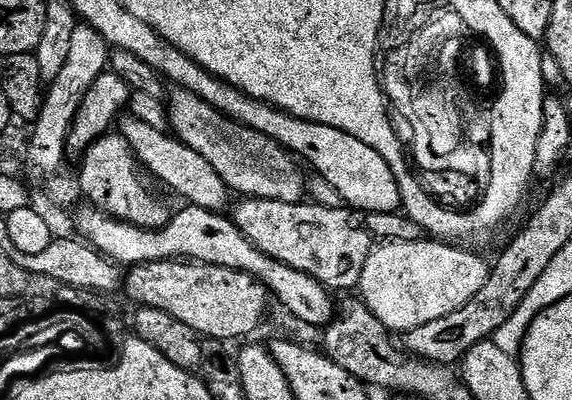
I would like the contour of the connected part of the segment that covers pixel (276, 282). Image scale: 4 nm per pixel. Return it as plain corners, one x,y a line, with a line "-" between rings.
86,205
86,210
77,214
77,226
81,229
80,237
90,243
93,249
104,254
117,264
136,264
139,262
163,262
166,260
192,260
206,262
208,266
229,267
232,270
243,270
255,276
269,287
270,293
301,322
309,326
324,328
335,317
334,295
328,286
315,280
311,274
301,272
291,266
285,266
278,258
264,254
239,232
232,217
216,210
204,210
198,206
186,205
172,215
161,230
148,230
121,222
117,218
96,206

